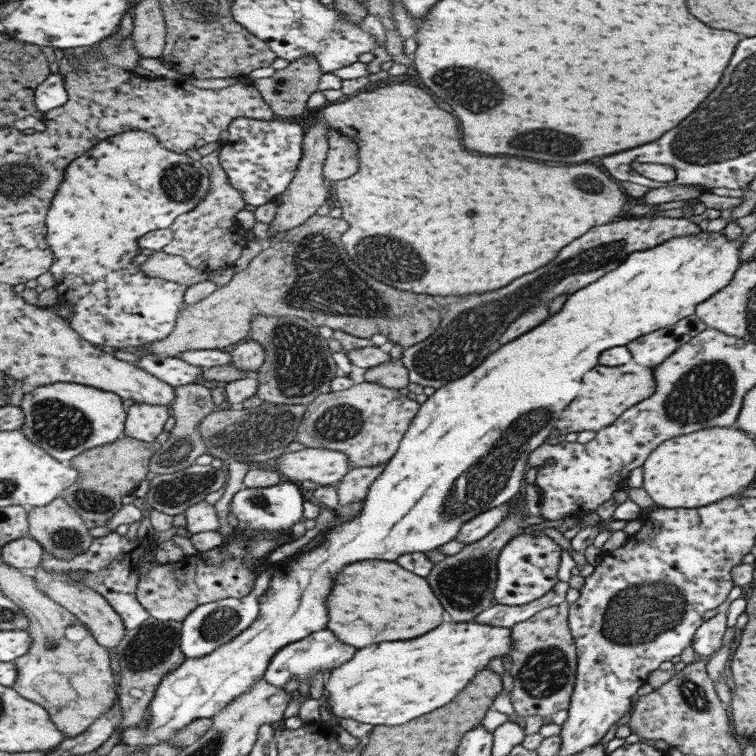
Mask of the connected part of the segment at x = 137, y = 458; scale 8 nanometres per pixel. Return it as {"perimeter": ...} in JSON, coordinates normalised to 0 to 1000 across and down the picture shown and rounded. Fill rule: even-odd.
{"perimeter":[[[165,577],[148,586],[106,598],[87,612],[102,623],[102,635],[83,648],[81,657],[106,681],[116,700],[139,696],[139,690],[161,668],[160,656],[172,653],[193,632],[197,606],[206,594],[208,590],[201,586]]]}

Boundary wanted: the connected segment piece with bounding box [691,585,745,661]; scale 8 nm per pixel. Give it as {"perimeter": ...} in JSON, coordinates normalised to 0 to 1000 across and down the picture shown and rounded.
{"perimeter":[[[971,774],[962,784],[962,791],[947,803],[948,811],[943,817],[934,819],[918,837],[915,858],[919,872],[934,873],[935,868],[943,868],[943,864],[952,857],[954,845],[958,841],[960,828],[960,813],[963,803],[971,792],[984,787],[984,779]]]}

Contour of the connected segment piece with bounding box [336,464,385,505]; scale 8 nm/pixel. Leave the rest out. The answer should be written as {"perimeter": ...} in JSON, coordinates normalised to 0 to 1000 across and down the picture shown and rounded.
{"perimeter":[[[499,614],[493,618],[462,620],[444,642],[447,667],[459,668],[478,663],[488,646],[488,639],[501,630],[508,616],[509,614]]]}

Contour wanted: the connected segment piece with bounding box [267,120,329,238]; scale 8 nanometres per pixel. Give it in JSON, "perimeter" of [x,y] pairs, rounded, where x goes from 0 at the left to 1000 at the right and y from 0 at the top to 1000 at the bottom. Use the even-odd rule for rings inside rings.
{"perimeter":[[[411,159],[406,164],[399,189],[398,210],[393,217],[388,237],[372,257],[370,270],[365,271],[364,288],[354,294],[353,307],[356,307],[357,315],[366,312],[369,307],[377,307],[377,304],[385,304],[385,302],[401,296],[425,270],[434,267],[433,239],[426,233],[426,218],[434,198],[431,172],[435,172],[431,164],[427,165],[417,159]]]}

